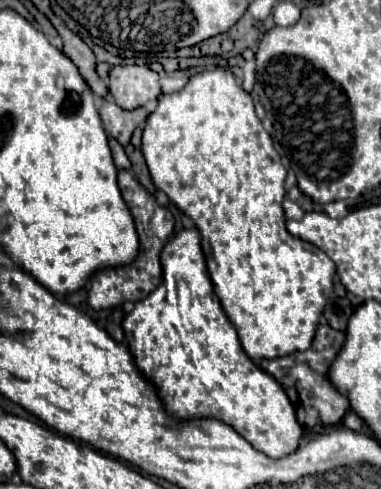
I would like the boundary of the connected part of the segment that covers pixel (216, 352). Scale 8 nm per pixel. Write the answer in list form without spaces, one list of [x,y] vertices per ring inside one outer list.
[[[189,228],[189,230],[181,230],[177,232],[163,248],[163,254],[161,254],[161,264],[163,264],[163,280],[161,284],[157,286],[157,290],[153,290],[149,296],[145,296],[143,300],[139,300],[133,308],[131,314],[127,314],[125,322],[123,322],[123,330],[125,330],[125,336],[127,336],[127,342],[129,342],[129,350],[131,354],[135,356],[135,362],[137,362],[137,368],[155,384],[159,396],[163,398],[165,402],[165,408],[169,414],[173,414],[175,418],[217,418],[225,424],[231,424],[253,448],[257,448],[259,452],[271,456],[271,458],[283,458],[287,454],[291,454],[297,446],[299,446],[299,440],[303,436],[303,428],[301,424],[297,422],[297,416],[295,416],[295,408],[291,406],[285,390],[279,386],[279,382],[275,382],[275,378],[271,378],[271,374],[267,374],[265,370],[261,370],[247,354],[245,350],[241,348],[239,344],[239,354],[237,354],[237,330],[235,326],[229,322],[227,314],[223,312],[223,306],[213,290],[213,282],[209,278],[209,272],[207,272],[207,264],[205,264],[205,256],[203,256],[203,250],[201,250],[201,236],[199,236],[199,230],[197,228]]]

